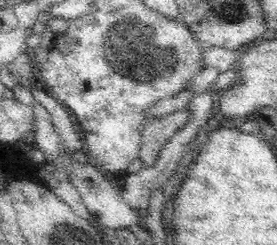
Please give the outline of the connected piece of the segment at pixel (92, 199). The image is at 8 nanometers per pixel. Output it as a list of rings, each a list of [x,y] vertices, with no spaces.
[[[72,159],[71,163],[73,170],[67,180],[79,191],[83,204],[101,227],[129,229],[129,226],[139,224],[139,213],[121,198],[121,190],[115,182],[91,162],[81,164]]]

